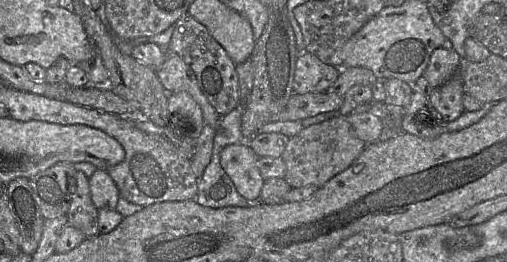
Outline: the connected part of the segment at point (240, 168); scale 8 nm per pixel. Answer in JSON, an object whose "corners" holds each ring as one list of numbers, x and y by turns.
{"corners":[[245,141,227,145,220,153,222,168,233,181,239,194,248,202,258,201,264,183,258,160,259,157]]}

